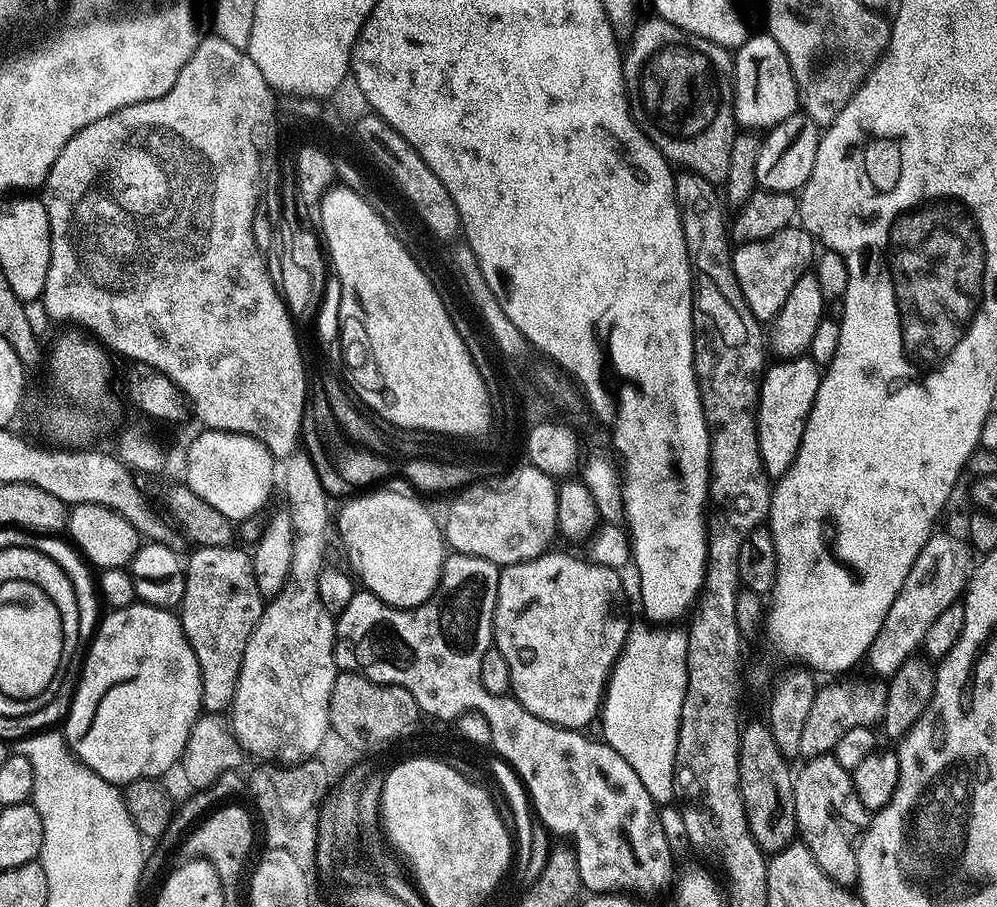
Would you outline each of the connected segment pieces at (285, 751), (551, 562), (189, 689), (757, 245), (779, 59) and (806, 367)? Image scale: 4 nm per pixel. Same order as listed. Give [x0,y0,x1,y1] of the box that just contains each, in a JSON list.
[[230,450,338,762],[492,550,630,730],[62,602,202,786],[732,226,817,322],[734,34,798,130],[756,354,822,478]]

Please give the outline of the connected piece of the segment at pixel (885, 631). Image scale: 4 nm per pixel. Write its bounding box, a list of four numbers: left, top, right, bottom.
[866,534,974,677]

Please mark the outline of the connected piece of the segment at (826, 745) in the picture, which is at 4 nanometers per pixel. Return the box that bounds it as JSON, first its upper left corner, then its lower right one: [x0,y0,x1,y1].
[800,678,887,758]

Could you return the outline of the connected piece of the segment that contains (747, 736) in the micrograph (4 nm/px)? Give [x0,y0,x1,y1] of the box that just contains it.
[738,723,797,854]

